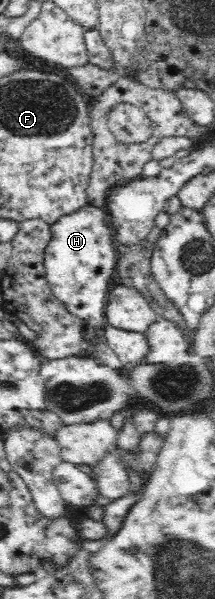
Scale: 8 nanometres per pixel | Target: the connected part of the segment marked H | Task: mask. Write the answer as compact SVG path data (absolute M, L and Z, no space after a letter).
M90 203L74 213L60 217L56 223L51 224L53 235L44 253L46 278L54 295L67 306L69 313L100 332L106 326L108 285L117 266L112 231L104 217L106 213L102 207Z

